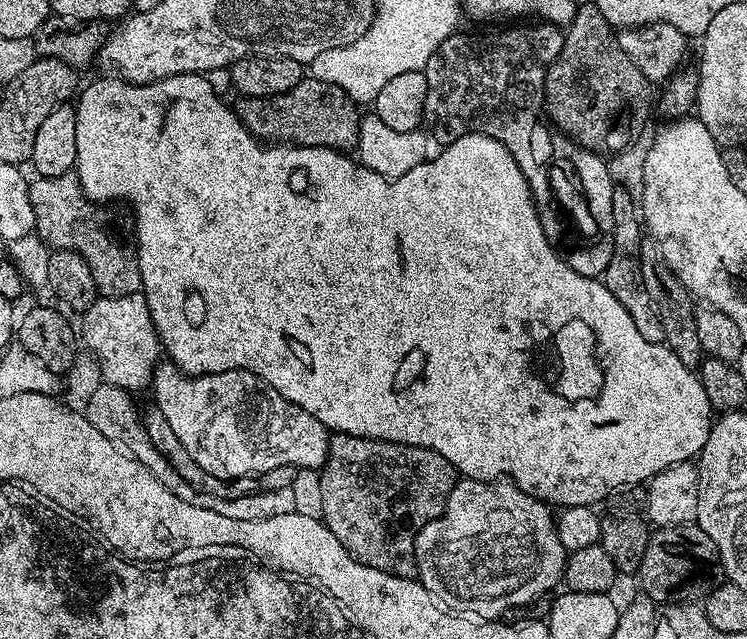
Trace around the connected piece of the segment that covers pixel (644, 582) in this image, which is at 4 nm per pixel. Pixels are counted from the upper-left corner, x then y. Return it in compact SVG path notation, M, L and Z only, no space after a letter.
M669 524L660 526L649 535L646 554L642 554L638 579L642 587L643 595L657 605L687 604L689 602L703 601L705 596L710 595L716 589L717 584L725 579L724 563L720 560L718 546L714 546L714 538L706 534L699 524Z

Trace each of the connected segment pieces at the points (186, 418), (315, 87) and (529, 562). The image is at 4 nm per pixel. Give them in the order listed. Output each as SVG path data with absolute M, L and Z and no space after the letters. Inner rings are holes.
M171 362L157 363L156 372L152 375L150 393L154 399L154 407L162 410L162 418L174 430L174 435L182 441L183 448L190 453L190 458L206 470L206 474L214 474L214 478L225 482L236 482L242 477L259 478L264 472L278 466L302 468L324 467L328 457L329 429L324 427L314 414L306 414L298 406L294 406L278 390L264 392L264 381L245 368L226 370L228 376L220 376L211 372L205 376L185 376L178 365ZM260 420L268 420L264 424L264 436L260 436Z
M305 78L294 86L294 90L283 92L277 96L246 96L237 99L234 111L240 121L248 127L248 133L261 142L287 142L297 148L314 146L315 148L334 148L337 150L352 150L356 147L358 126L362 115L361 109L356 109L356 100L344 93L343 88L330 82L322 82Z
M457 479L446 498L444 512L416 533L416 571L419 587L433 601L457 614L488 622L500 618L507 608L520 608L535 596L548 592L564 579L566 553L553 509L534 496L527 496L511 482Z

